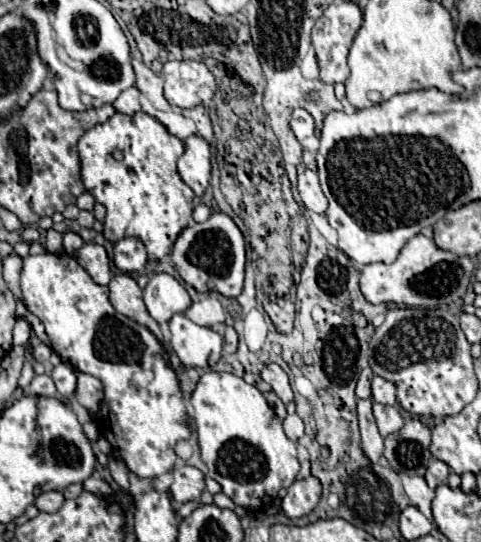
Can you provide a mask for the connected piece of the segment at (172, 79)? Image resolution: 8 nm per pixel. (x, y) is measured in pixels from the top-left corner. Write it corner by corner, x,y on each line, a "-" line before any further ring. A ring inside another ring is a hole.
167,61
163,71
165,97
177,107
195,107
213,99
217,83
201,61

